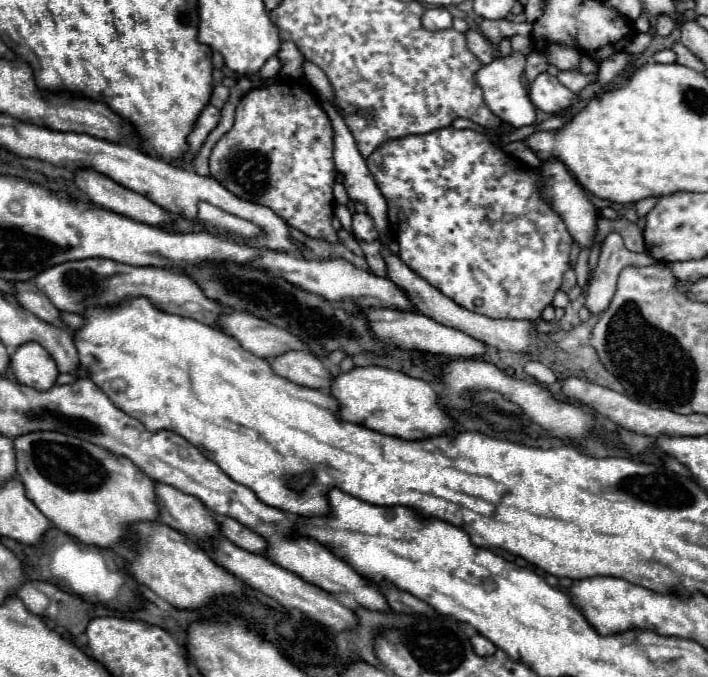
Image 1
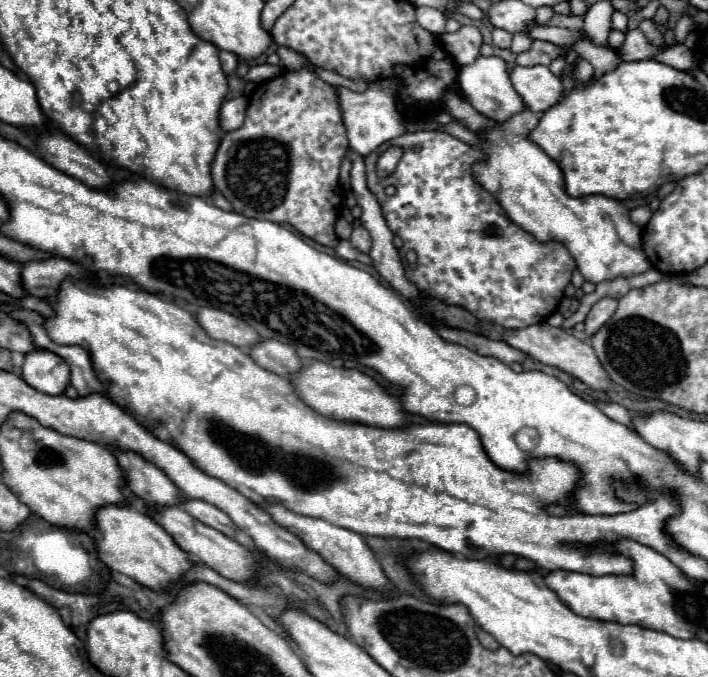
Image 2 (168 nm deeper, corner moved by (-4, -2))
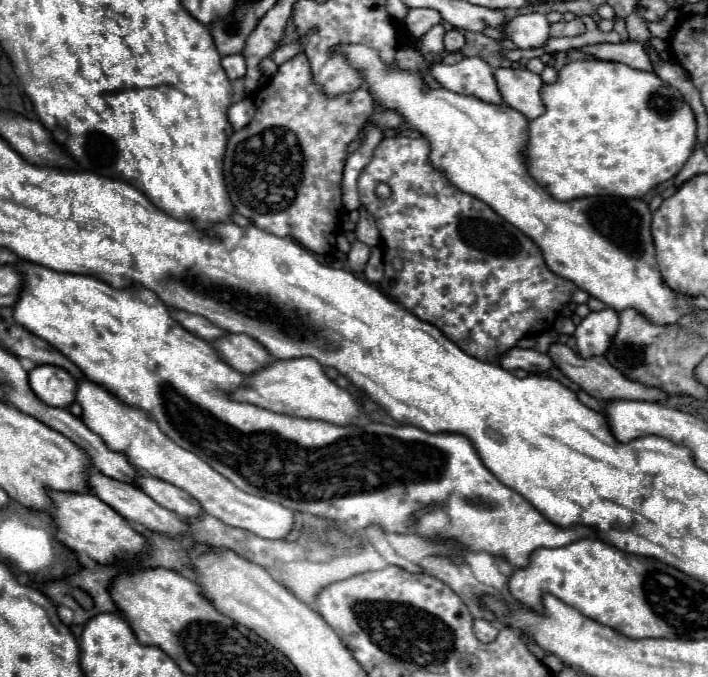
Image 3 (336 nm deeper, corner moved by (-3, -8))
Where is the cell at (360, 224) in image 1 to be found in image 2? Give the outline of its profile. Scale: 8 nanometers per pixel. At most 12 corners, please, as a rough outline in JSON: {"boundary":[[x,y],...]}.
{"boundary":[[361,226],[353,228],[351,246],[369,252],[371,238]]}

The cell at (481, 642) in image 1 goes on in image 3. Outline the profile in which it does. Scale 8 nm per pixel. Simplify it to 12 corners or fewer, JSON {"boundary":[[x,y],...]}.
{"boundary":[[474,620],[480,642],[494,642],[500,626],[488,620]]}

